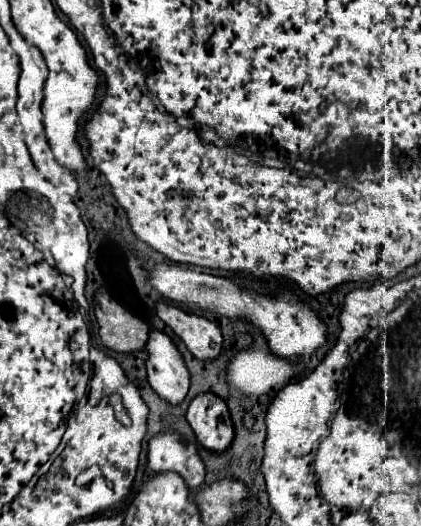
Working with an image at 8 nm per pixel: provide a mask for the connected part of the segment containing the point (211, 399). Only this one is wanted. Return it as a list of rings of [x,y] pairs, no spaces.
[[[213,392],[199,394],[191,400],[187,422],[191,424],[199,444],[209,450],[225,450],[235,436],[227,404]]]

